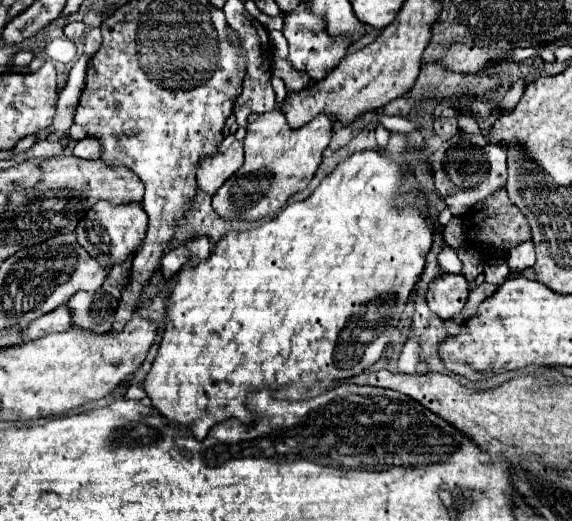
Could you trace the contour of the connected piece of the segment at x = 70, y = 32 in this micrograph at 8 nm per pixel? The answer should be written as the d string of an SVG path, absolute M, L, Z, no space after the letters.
M69 22L69 24L65 26L65 36L67 36L69 40L81 38L83 32L85 32L85 24L83 24L83 22Z

